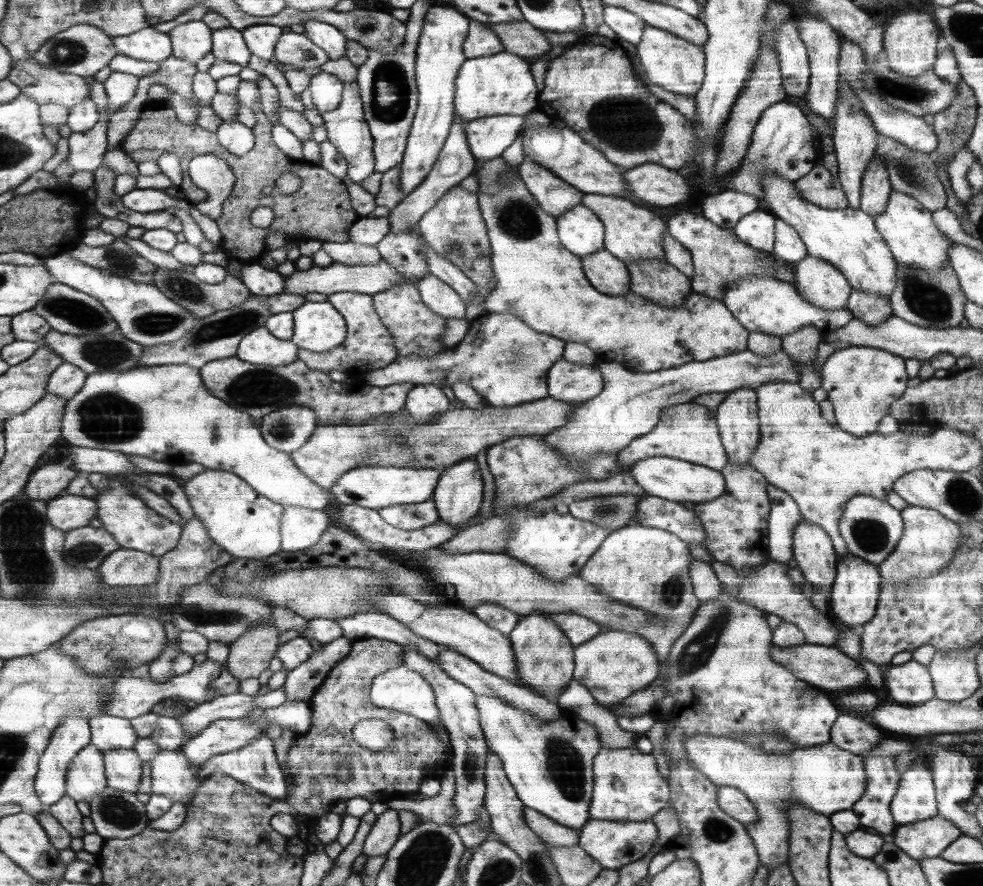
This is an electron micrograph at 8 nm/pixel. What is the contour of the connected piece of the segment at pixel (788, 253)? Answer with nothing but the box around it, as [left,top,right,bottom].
[771,219,807,262]

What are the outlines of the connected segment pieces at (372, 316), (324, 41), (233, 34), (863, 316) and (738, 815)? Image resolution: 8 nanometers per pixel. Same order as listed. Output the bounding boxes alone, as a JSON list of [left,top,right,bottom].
[[300,292,399,377],[303,20,346,60],[213,27,251,67],[846,290,893,326],[717,786,758,825]]

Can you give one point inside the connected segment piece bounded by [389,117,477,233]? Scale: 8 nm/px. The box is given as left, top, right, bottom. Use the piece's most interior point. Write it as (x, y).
(456, 162)

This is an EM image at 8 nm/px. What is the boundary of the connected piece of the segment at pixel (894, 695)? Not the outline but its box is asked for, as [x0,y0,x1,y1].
[884,659,934,705]

